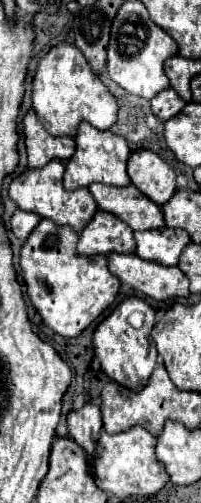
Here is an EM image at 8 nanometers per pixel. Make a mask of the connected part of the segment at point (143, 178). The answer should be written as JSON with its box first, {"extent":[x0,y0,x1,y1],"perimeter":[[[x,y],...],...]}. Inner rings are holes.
{"extent":[127,149,177,205],"perimeter":[[[151,149],[133,151],[127,163],[127,173],[131,183],[157,205],[167,203],[177,189],[175,171]]]}

